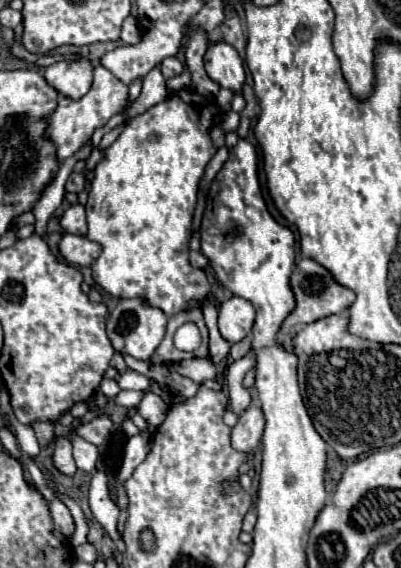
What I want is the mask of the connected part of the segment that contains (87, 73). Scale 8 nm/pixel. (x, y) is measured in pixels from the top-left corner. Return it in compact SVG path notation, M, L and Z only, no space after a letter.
M87 59L79 63L55 63L45 67L45 81L63 97L73 101L81 99L93 83L93 67Z

